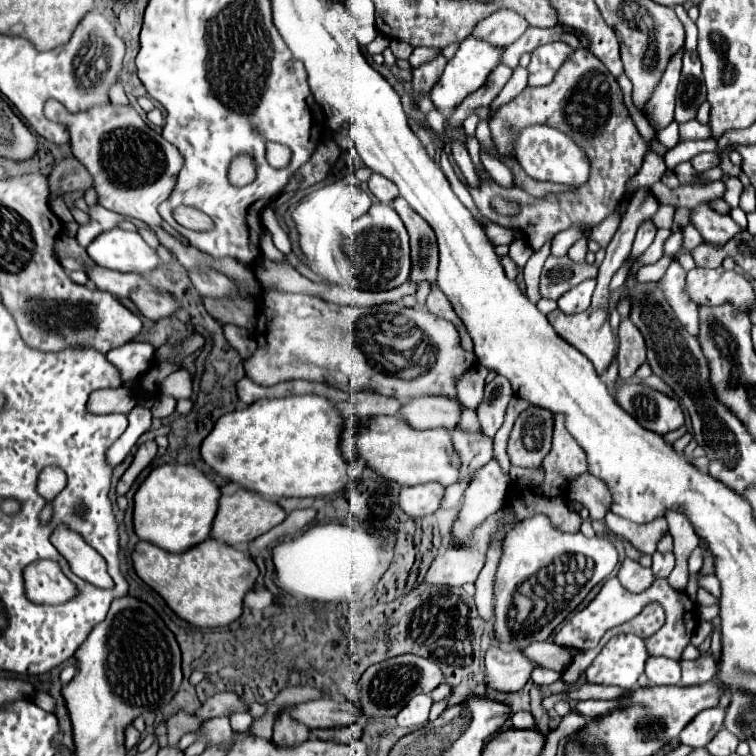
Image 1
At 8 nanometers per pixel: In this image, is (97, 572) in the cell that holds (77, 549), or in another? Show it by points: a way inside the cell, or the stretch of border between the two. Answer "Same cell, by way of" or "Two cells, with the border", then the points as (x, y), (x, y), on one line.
Same cell, by way of (95, 577)

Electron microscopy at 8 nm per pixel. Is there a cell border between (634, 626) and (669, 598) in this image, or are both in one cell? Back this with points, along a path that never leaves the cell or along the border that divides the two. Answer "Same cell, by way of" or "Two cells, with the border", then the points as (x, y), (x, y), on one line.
Two cells, with the border (647, 640), (651, 635), (659, 631), (665, 622), (665, 610), (661, 607), (661, 604), (650, 604)

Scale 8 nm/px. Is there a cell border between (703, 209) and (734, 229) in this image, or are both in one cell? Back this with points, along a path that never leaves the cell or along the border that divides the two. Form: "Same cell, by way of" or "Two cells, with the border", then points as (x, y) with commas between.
Same cell, by way of (719, 223)

